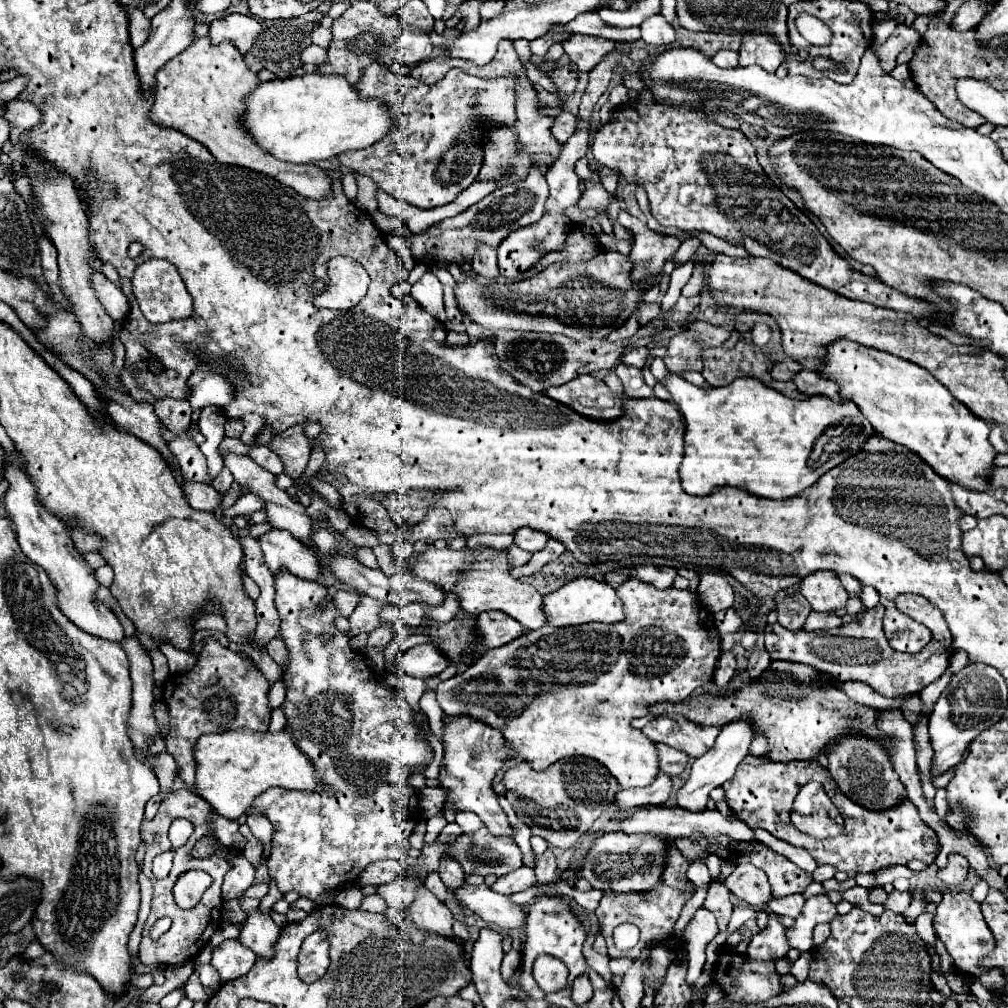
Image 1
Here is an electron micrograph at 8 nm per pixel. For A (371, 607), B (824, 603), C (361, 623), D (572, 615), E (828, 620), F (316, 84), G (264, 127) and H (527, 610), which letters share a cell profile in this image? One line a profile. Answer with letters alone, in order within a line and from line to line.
A C
B
D
E
F G
H

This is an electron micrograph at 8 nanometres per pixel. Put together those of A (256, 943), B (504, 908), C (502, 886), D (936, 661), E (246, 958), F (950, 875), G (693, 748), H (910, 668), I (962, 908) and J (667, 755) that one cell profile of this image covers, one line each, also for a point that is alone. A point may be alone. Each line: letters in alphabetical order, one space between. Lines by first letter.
A
B
C
D H
E
F
G
I
J

